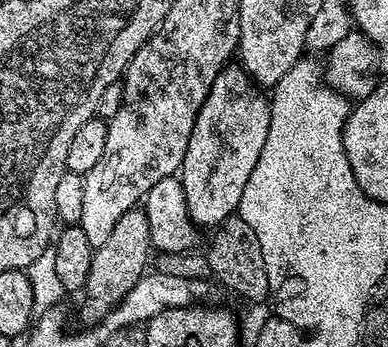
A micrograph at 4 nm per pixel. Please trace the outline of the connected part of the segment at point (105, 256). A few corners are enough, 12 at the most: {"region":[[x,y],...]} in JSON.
{"region":[[143,207],[126,210],[92,253],[80,308],[106,318],[149,271]]}

